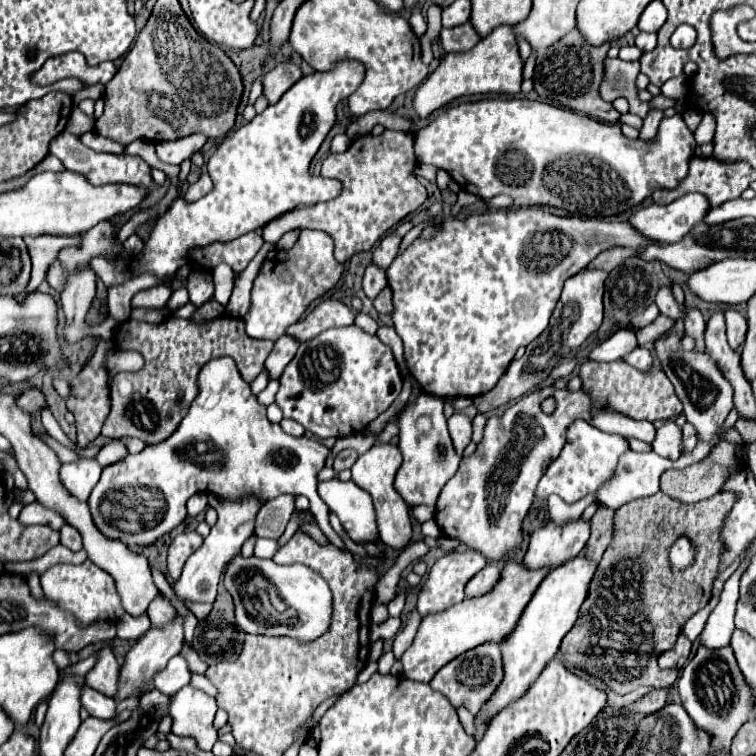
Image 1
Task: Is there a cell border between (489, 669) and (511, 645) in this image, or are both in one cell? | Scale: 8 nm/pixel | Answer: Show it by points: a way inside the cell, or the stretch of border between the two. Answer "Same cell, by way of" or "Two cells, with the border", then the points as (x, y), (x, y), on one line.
Two cells, with the border (475, 716), (478, 715), (483, 703), (486, 703), (491, 698), (491, 695), (494, 694), (495, 689), (497, 689), (503, 678), (502, 653), (499, 644)

